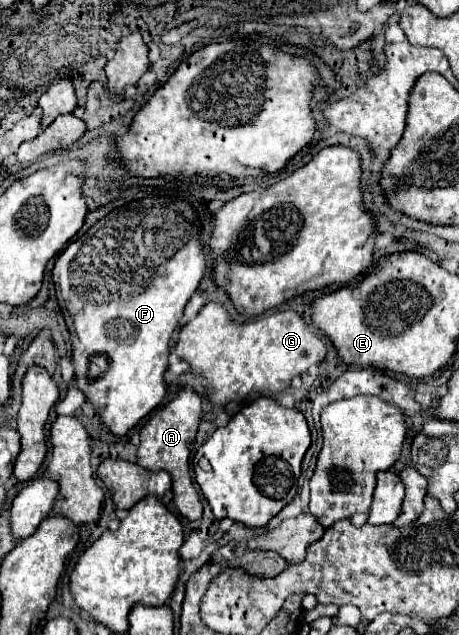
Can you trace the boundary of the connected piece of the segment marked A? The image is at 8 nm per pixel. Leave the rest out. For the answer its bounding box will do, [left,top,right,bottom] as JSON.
[138,388,202,520]

